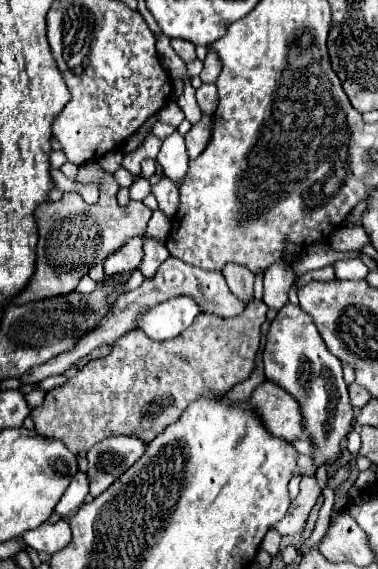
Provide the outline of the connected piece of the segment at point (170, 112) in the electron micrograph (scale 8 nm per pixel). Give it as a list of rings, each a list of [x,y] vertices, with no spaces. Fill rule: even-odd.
[[[175,98],[169,100],[169,104],[159,112],[159,120],[165,122],[165,124],[171,124],[171,126],[175,126],[175,128],[185,120],[185,116],[183,116],[183,112],[179,110]]]

